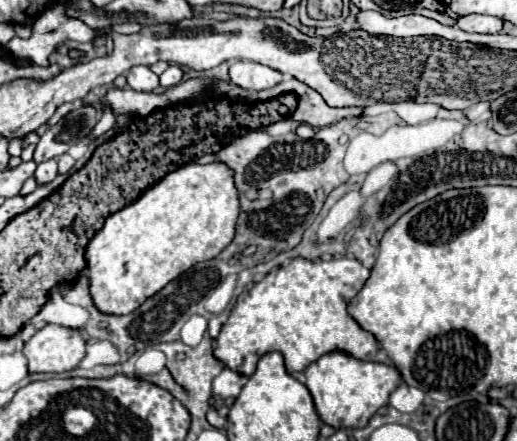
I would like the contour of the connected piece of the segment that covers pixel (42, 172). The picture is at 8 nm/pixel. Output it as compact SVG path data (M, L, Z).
M49 159L49 161L43 161L43 163L37 165L35 181L37 181L39 187L51 183L55 177L57 177L57 159Z

